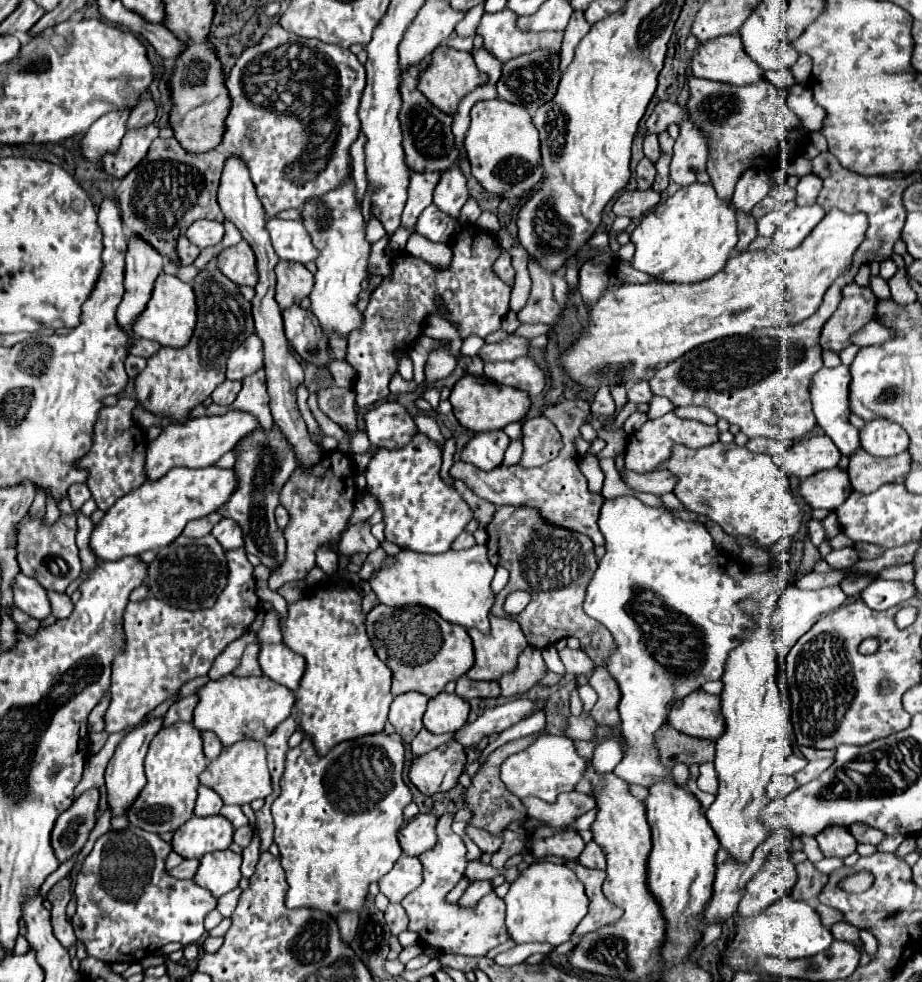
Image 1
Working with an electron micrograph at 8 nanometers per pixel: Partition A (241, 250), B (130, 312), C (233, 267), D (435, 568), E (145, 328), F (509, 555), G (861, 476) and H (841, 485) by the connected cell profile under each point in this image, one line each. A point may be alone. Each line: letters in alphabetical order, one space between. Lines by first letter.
A C
B
D
E
F
G
H

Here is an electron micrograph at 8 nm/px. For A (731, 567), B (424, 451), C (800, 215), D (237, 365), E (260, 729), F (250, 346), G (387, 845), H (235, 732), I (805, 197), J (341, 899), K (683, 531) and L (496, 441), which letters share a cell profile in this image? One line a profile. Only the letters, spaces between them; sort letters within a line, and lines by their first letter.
A K
B
C
D F
E H
G J
I
L

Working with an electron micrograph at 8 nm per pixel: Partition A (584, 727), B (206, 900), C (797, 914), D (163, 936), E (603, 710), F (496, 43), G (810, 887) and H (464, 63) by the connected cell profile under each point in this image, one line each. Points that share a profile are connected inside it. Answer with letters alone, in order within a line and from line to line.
A
B D
C
E
F
G
H

